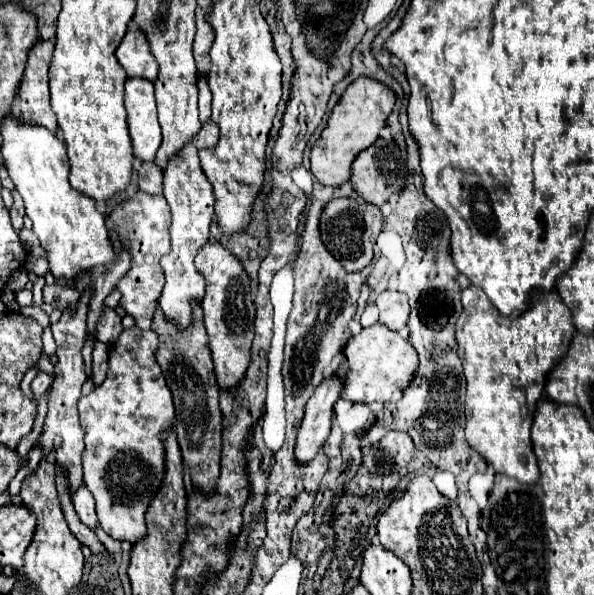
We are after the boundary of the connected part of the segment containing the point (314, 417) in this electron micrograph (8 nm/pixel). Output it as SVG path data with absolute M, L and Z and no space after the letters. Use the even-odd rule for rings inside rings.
M337 374L323 378L323 382L315 388L315 394L309 398L305 406L305 416L297 434L295 456L299 462L311 460L319 448L325 444L331 430L333 406L343 392L343 380Z

